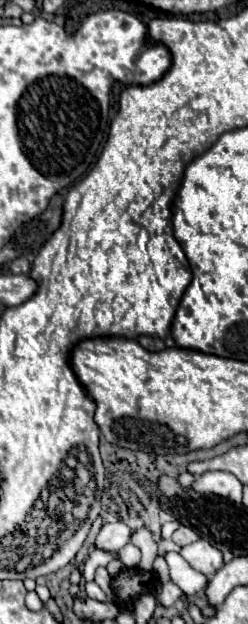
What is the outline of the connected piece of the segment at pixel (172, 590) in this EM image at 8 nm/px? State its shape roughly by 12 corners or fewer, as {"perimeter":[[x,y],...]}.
{"perimeter":[[171,581],[164,583],[156,600],[171,607],[183,592]]}

